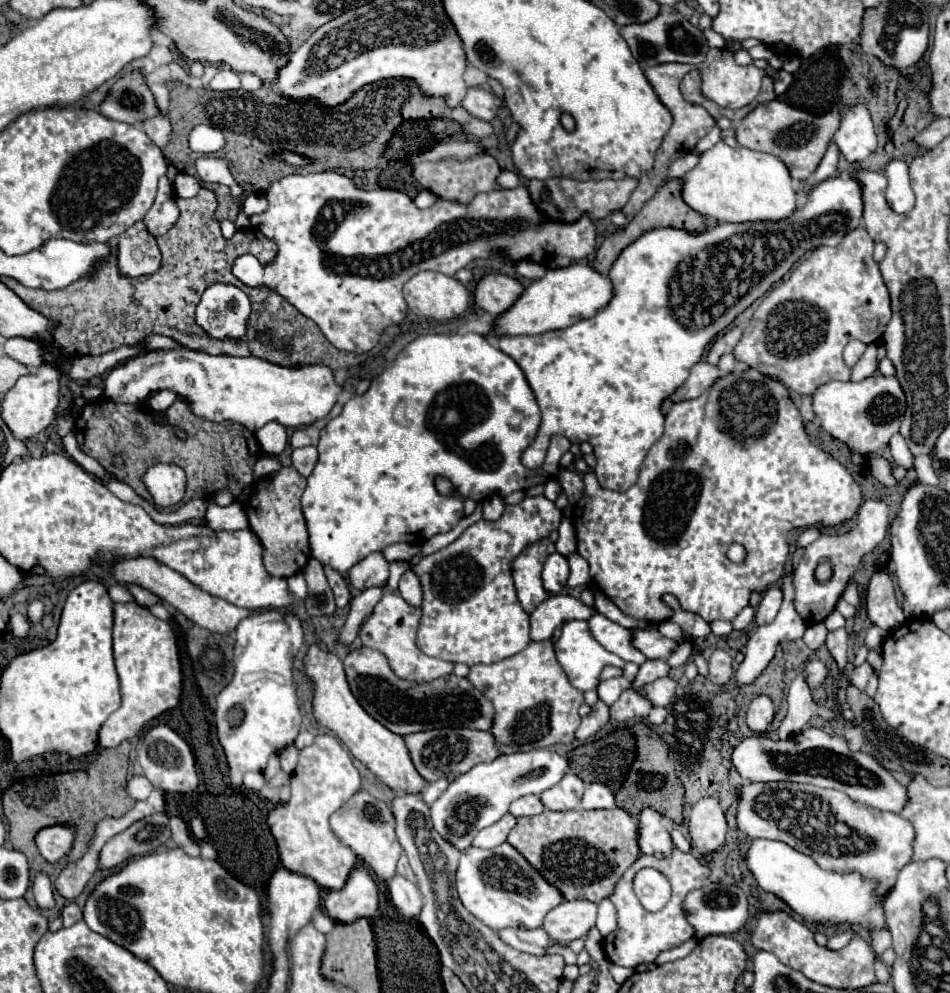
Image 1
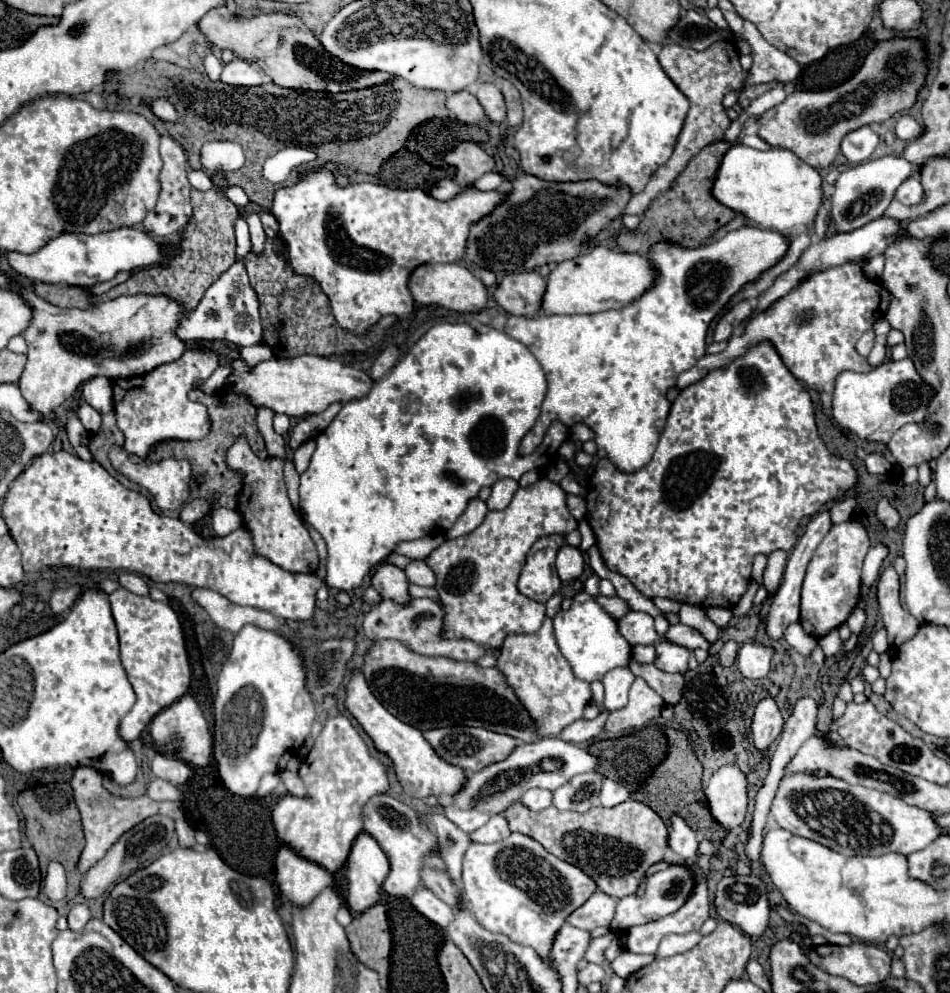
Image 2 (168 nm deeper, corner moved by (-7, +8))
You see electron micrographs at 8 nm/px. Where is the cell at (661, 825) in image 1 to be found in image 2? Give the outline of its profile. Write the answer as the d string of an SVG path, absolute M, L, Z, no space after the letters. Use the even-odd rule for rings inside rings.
M676 813L670 815L668 827L668 849L680 855L682 859L694 859L698 855L698 839L696 833L684 823L684 819Z

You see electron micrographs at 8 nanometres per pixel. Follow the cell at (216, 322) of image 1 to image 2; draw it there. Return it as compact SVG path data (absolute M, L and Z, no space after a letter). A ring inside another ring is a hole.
M242 217L234 223L236 229L236 263L224 271L204 293L200 305L194 313L188 313L182 317L182 321L176 327L176 337L182 341L194 341L194 339L224 339L236 345L258 345L262 339L262 325L260 325L260 313L258 313L258 297L252 289L242 257L250 251L250 233L248 225Z

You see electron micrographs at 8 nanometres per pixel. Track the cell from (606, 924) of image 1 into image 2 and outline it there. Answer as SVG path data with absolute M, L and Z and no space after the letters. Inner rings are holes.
M668 867L666 871L654 873L648 879L648 889L646 889L644 897L628 895L628 897L622 897L616 901L616 913L614 913L614 919L610 923L610 929L624 931L632 925L646 923L650 919L660 919L662 915L674 913L678 907L682 907L682 903L686 901L686 895L690 895L690 887L692 887L692 875L684 867Z

